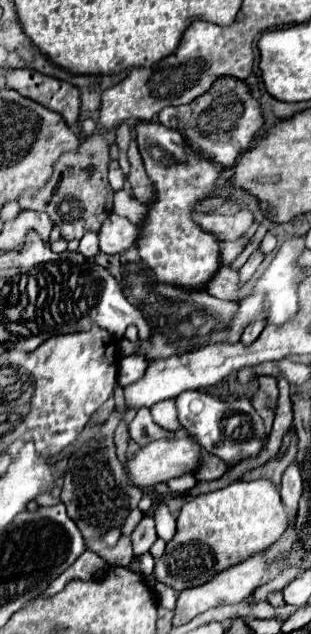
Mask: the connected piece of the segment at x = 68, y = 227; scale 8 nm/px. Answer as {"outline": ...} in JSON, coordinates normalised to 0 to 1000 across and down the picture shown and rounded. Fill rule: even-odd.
{"outline":[[[325,211],[280,215],[248,240],[209,240],[183,259],[170,259],[170,278],[125,300],[80,300],[61,309],[61,325],[145,334],[196,363],[203,379],[260,379],[280,366],[318,366],[331,347],[350,344],[363,328],[363,300],[344,284],[350,268],[350,227]]]}

